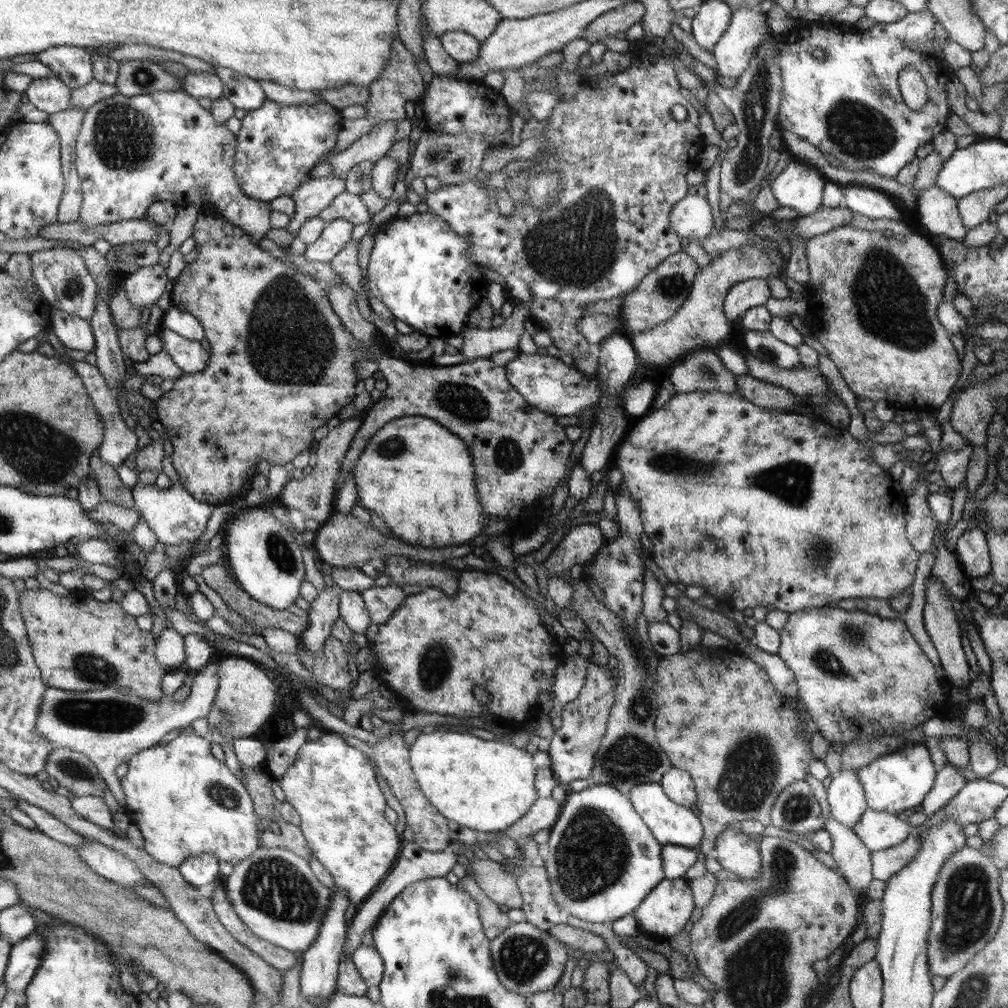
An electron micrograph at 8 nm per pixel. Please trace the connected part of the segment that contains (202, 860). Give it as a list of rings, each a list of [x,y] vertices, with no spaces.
[[[206,852],[189,858],[177,869],[192,886],[204,891],[208,886],[213,885],[215,880],[221,878],[218,871],[218,865],[220,864],[218,859]]]

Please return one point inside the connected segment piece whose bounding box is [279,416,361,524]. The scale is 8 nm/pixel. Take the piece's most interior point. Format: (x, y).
(314, 496)

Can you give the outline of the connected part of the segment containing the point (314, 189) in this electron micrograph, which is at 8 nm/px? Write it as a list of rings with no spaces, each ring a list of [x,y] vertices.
[[[332,174],[305,181],[291,196],[296,212],[287,229],[296,236],[305,221],[318,217],[320,212],[344,191],[345,179],[334,177]]]

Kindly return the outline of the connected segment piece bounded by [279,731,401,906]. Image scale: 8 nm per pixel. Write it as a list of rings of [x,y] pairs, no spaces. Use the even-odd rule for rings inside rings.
[[[325,732],[314,741],[306,741],[297,752],[293,765],[279,780],[285,799],[298,812],[301,818],[300,828],[310,850],[334,877],[335,888],[348,894],[350,902],[360,906],[370,898],[377,886],[385,880],[392,870],[400,850],[400,836],[394,826],[384,818],[386,798],[378,786],[374,766],[368,756],[358,747],[340,738],[338,733]]]

